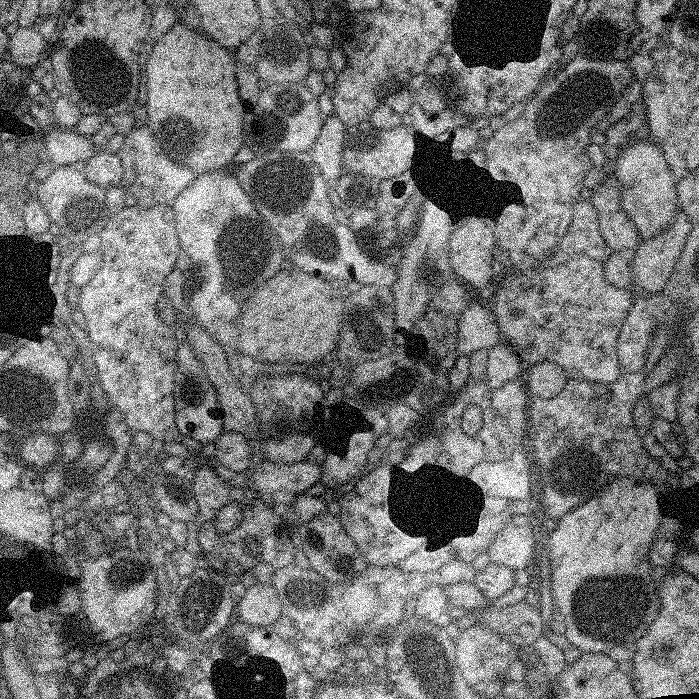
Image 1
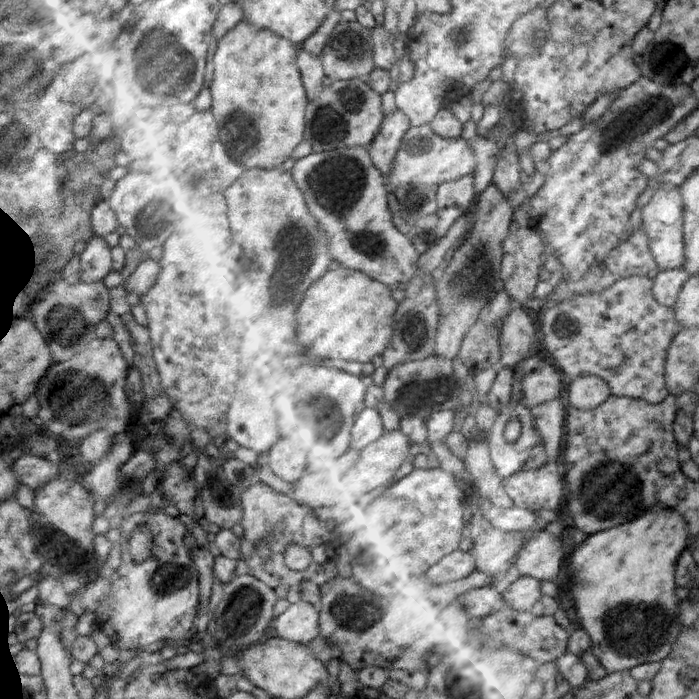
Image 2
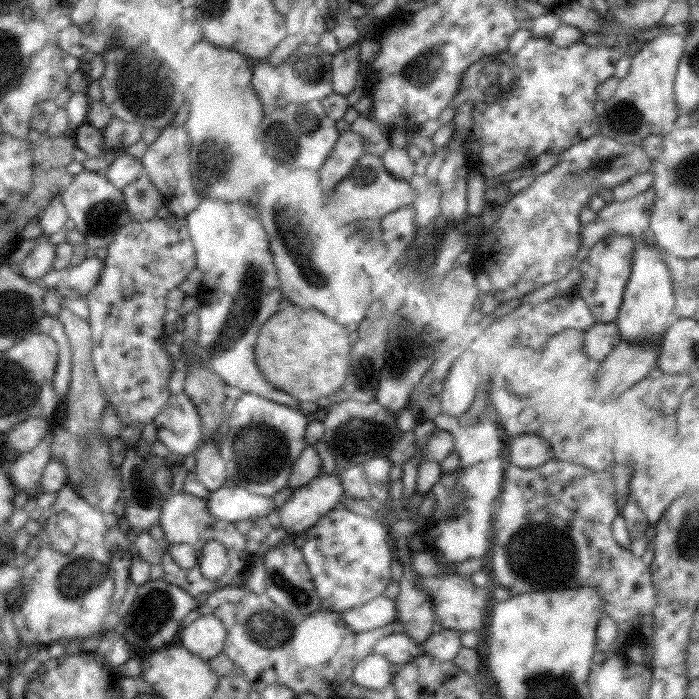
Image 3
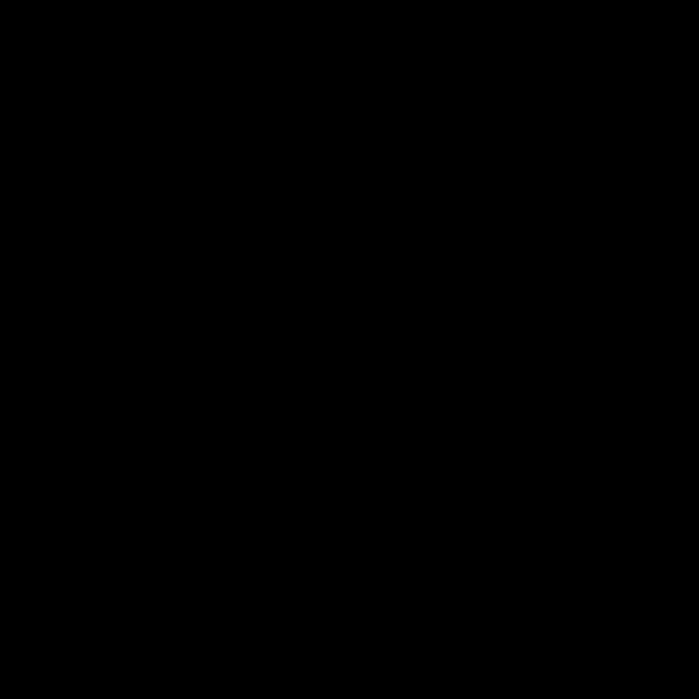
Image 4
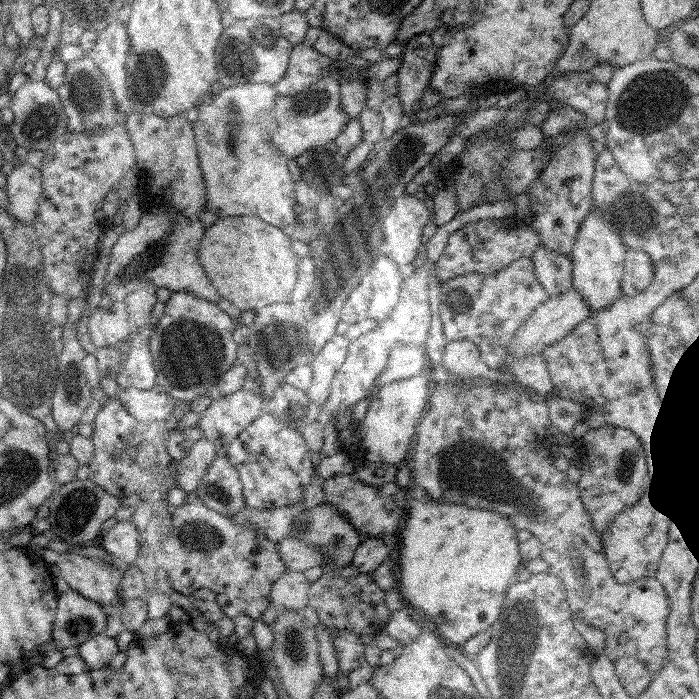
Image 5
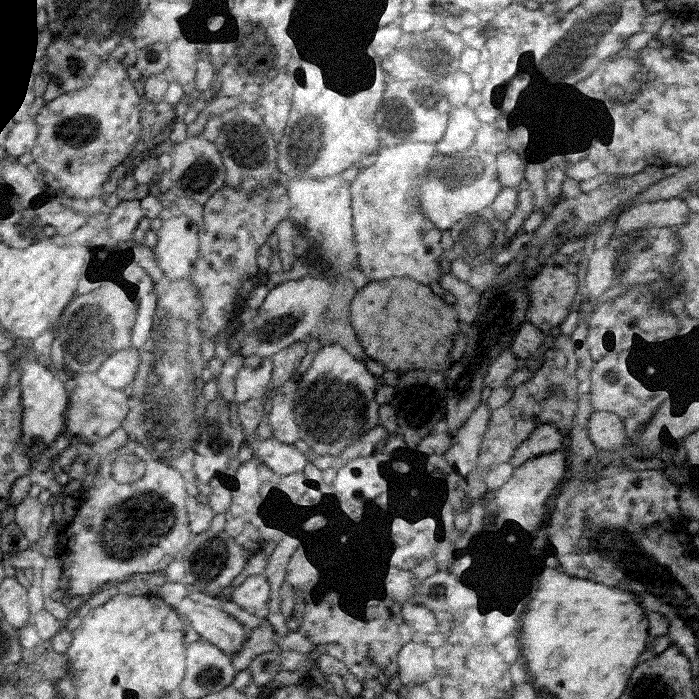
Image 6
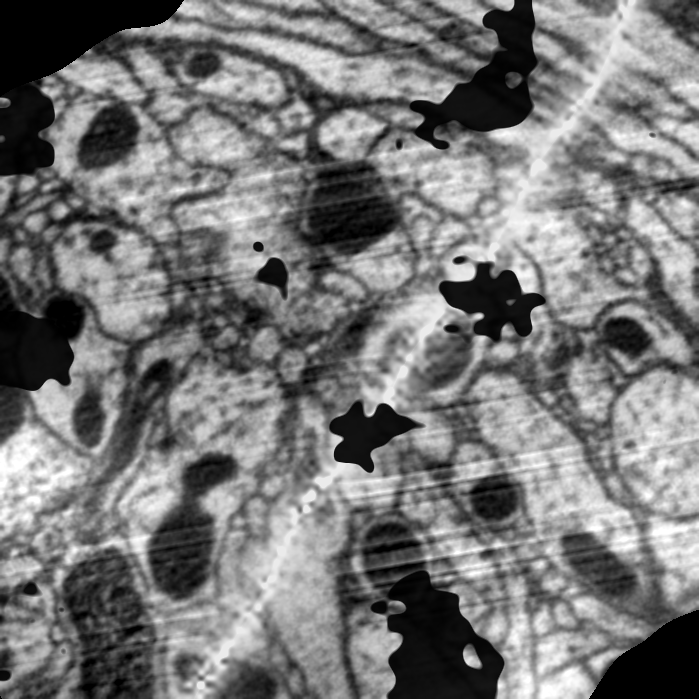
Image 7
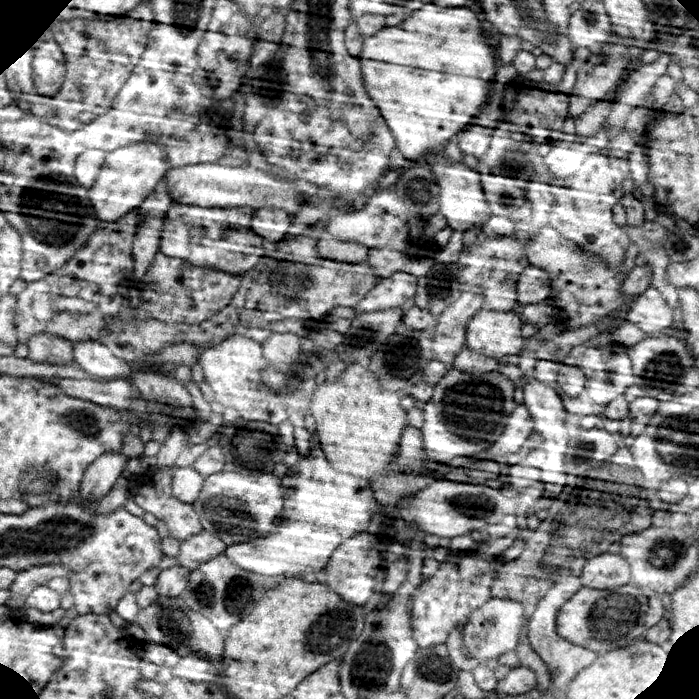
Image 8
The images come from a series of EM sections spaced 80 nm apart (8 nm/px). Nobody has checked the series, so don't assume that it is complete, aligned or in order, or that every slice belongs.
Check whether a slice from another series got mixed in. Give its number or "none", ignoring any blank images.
7

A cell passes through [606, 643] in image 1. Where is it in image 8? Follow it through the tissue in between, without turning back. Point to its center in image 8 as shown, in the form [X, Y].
[428, 75]

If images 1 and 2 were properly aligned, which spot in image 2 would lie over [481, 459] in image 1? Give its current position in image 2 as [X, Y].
[519, 470]

